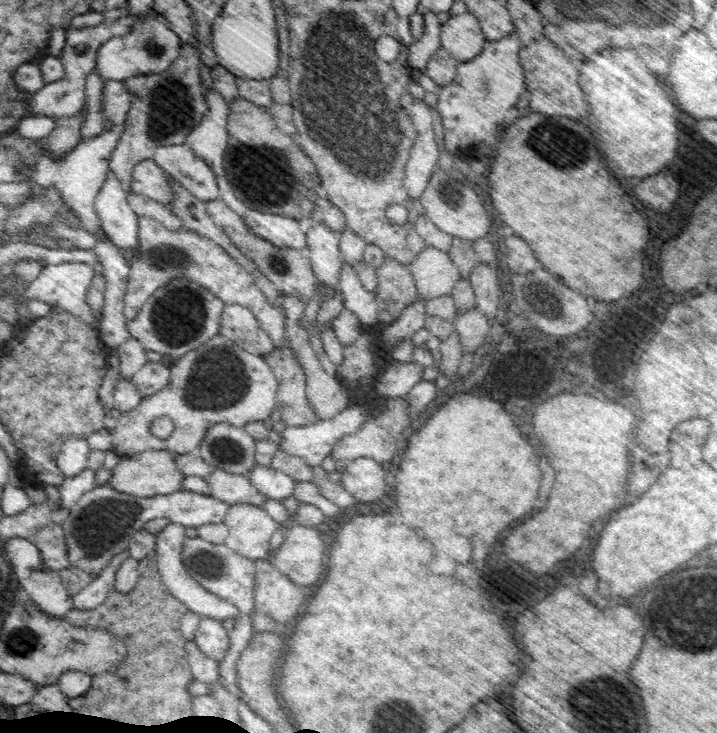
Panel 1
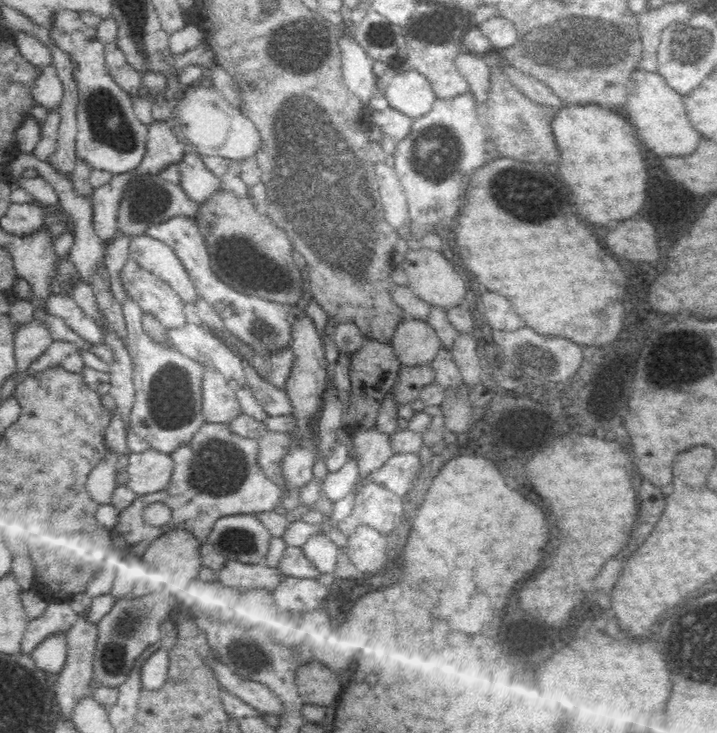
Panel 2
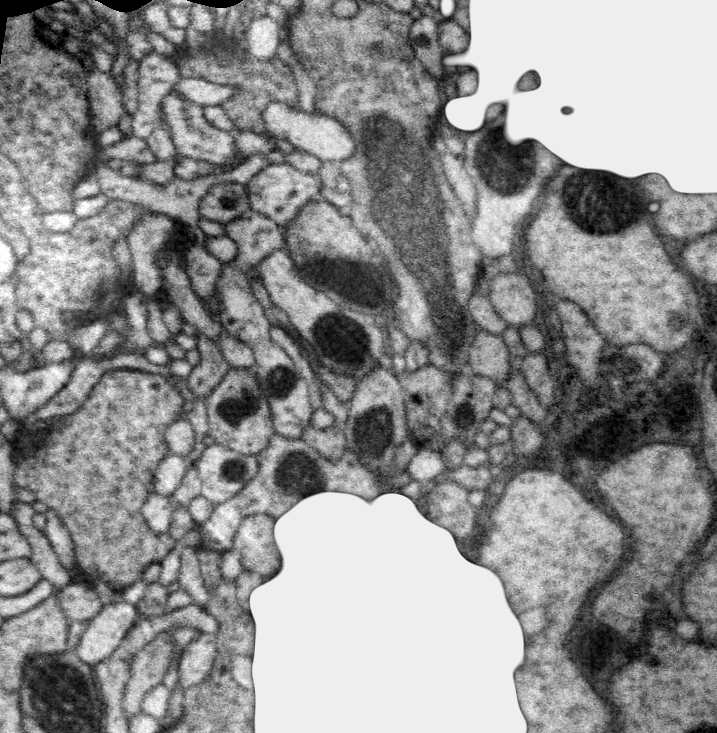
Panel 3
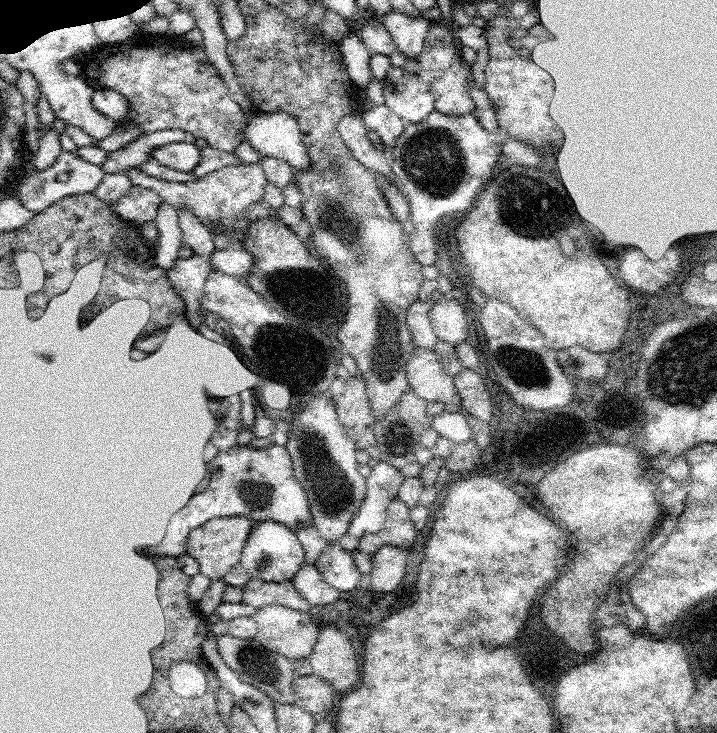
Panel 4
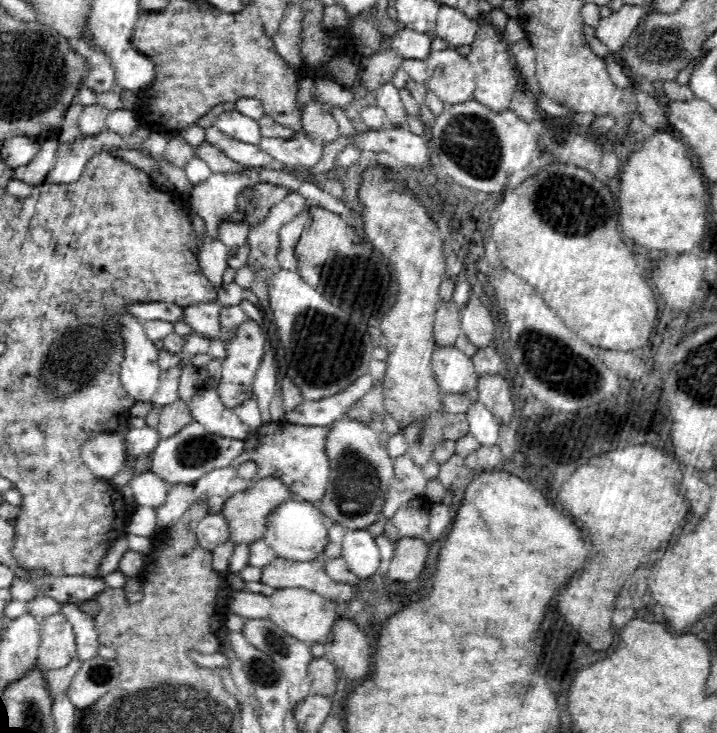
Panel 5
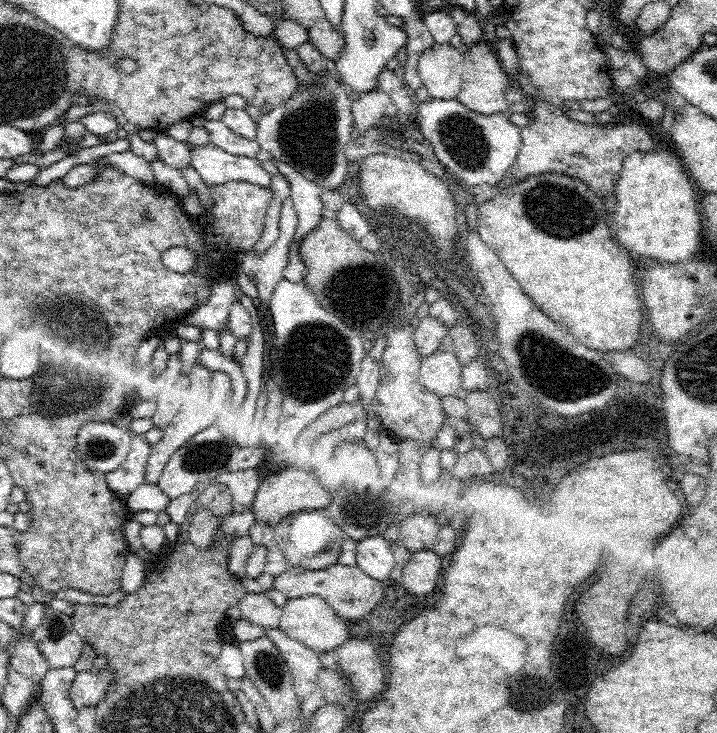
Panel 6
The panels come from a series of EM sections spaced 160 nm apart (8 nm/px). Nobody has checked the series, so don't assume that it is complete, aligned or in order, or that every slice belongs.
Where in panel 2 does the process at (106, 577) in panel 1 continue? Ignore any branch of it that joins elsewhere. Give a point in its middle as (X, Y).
(122, 715)

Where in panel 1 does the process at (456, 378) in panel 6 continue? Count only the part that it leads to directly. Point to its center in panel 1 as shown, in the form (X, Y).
(436, 275)

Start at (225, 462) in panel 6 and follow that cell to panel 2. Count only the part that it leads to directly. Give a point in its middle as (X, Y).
(150, 472)

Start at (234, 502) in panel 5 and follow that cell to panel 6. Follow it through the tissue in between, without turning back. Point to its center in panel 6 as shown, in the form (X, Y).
(281, 494)

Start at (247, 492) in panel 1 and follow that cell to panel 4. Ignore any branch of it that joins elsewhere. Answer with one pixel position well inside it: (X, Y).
(257, 593)

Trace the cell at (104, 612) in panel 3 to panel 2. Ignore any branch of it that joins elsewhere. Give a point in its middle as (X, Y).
(51, 656)

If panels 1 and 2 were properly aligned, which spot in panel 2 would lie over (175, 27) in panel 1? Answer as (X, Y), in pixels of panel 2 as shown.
(131, 114)

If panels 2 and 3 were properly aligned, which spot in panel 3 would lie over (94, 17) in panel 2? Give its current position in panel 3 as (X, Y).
(172, 14)

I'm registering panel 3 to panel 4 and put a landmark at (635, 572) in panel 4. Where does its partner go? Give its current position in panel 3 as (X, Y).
(693, 576)

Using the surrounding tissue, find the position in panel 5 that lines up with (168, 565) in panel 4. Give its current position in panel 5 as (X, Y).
(185, 533)

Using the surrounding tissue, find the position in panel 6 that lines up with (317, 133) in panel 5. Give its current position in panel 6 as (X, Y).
(308, 130)

